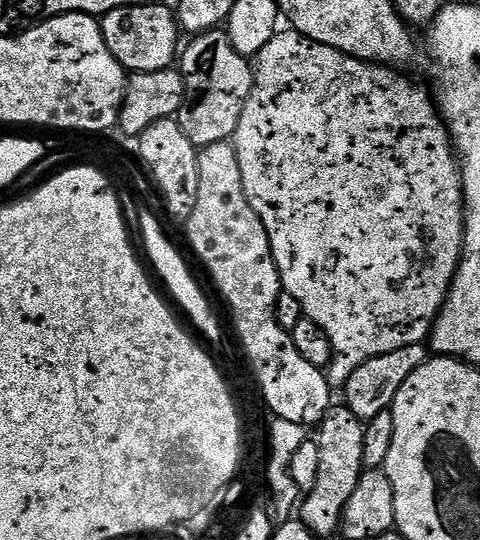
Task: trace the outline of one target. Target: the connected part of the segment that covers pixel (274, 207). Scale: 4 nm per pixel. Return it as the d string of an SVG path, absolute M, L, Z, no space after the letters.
M288 28L285 31L285 34L283 31L273 36L270 44L266 44L266 48L262 48L262 52L256 55L254 59L252 91L242 108L242 116L238 120L234 145L238 152L238 164L242 168L242 188L246 192L246 200L250 200L250 208L254 208L254 212L258 212L258 216L262 220L262 224L266 228L266 236L270 236L270 248L274 256L276 271L280 274L280 284L283 293L294 296L294 300L298 300L298 304L302 304L304 317L314 320L314 324L318 324L318 328L322 328L322 332L326 332L326 336L330 336L332 362L328 366L326 373L333 387L343 388L346 382L350 380L354 370L362 364L366 364L366 360L374 360L374 356L386 356L386 352L398 352L398 348L410 348L411 346L418 346L429 341L432 323L440 315L440 309L443 308L444 302L448 298L448 290L452 286L456 269L460 266L460 258L464 254L464 181L460 175L460 163L452 145L452 136L448 133L447 125L440 116L440 111L433 95L427 89L424 91L418 83L411 82L406 75L400 74L404 72L401 72L399 69L391 66L381 66L378 62L363 62L357 58L351 58L348 54L338 52L326 44L318 44L314 40L302 36L294 29Z

